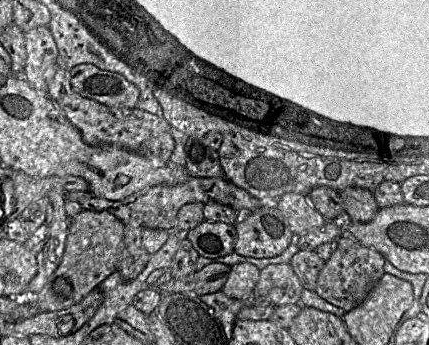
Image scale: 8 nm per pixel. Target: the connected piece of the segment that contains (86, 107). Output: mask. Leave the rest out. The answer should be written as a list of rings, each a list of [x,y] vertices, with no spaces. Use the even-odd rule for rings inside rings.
[[[58,68],[48,84],[48,97],[57,105],[65,118],[78,129],[82,140],[89,146],[112,146],[143,156],[156,164],[167,164],[175,142],[171,126],[164,119],[138,108],[113,108],[85,98],[75,92],[68,72]]]

